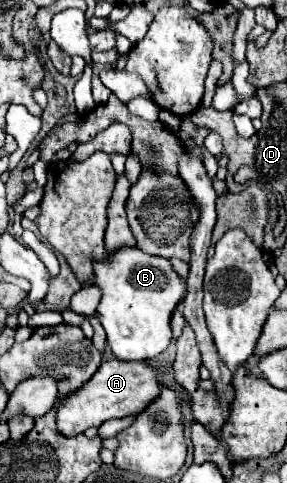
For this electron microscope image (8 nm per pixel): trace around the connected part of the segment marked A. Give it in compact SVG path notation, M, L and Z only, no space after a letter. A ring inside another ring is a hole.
M107 360L99 366L95 376L83 386L83 390L77 390L75 394L69 394L67 400L57 410L57 426L61 434L75 436L85 432L89 426L99 426L105 420L111 418L123 418L129 414L139 414L145 410L155 398L161 394L161 376L159 370L151 362L119 362L119 360Z

